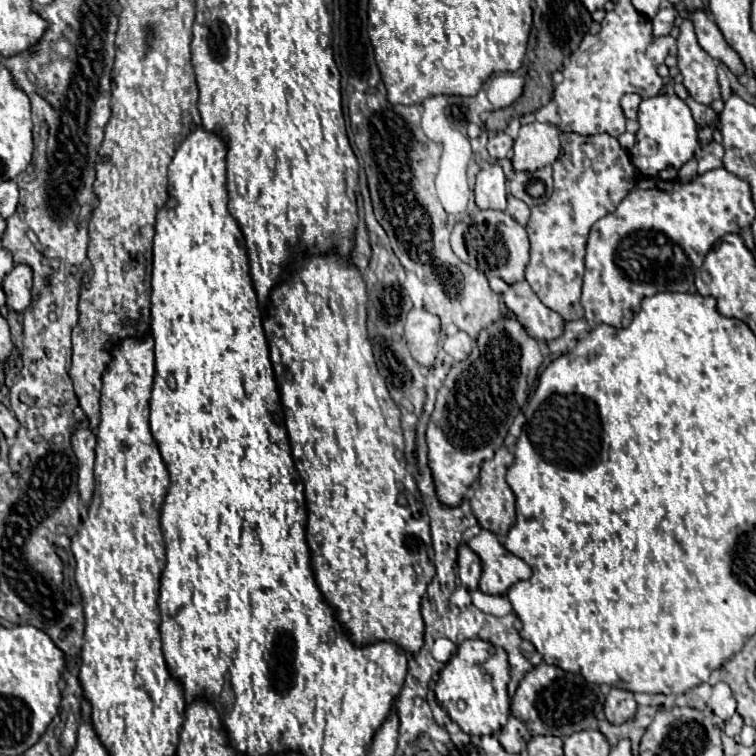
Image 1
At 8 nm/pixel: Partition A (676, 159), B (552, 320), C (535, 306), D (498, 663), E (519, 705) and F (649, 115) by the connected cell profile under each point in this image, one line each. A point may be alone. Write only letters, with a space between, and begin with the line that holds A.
A F
B C
D
E

